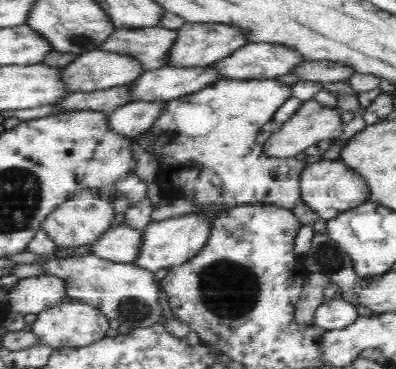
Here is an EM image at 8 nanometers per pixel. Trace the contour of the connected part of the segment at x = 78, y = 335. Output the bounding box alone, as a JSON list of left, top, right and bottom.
[31,298,110,348]

